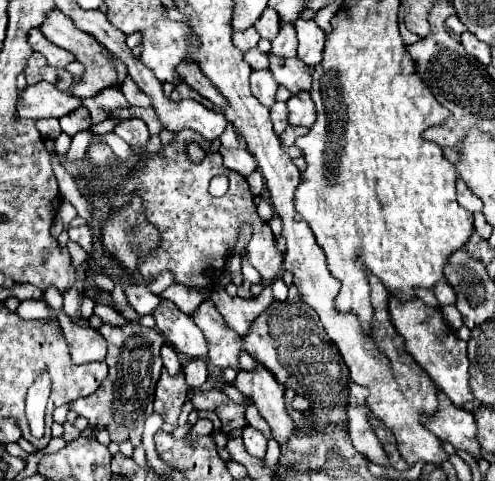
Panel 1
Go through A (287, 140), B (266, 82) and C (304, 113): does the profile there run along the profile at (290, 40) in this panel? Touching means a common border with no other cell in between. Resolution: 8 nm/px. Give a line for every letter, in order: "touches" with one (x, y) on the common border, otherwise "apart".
A: apart
B: apart
C: apart

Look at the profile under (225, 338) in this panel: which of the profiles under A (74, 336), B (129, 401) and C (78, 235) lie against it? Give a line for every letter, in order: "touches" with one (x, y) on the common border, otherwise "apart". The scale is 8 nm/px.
A: apart
B: apart
C: apart

